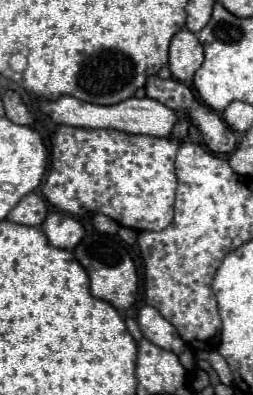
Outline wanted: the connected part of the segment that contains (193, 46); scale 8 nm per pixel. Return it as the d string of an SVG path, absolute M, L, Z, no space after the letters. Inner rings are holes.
M182 28L170 42L170 72L180 82L190 82L204 60L202 44L194 32Z

